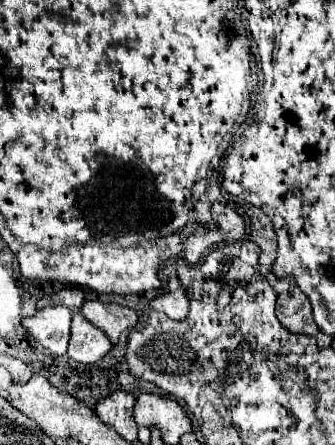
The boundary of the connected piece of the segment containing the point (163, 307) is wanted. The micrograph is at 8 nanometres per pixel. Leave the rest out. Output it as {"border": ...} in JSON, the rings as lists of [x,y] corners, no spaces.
{"border":[[[175,275],[167,277],[167,291],[151,301],[151,307],[155,311],[165,313],[171,319],[185,319],[189,313],[189,299],[181,285],[181,281]]]}

